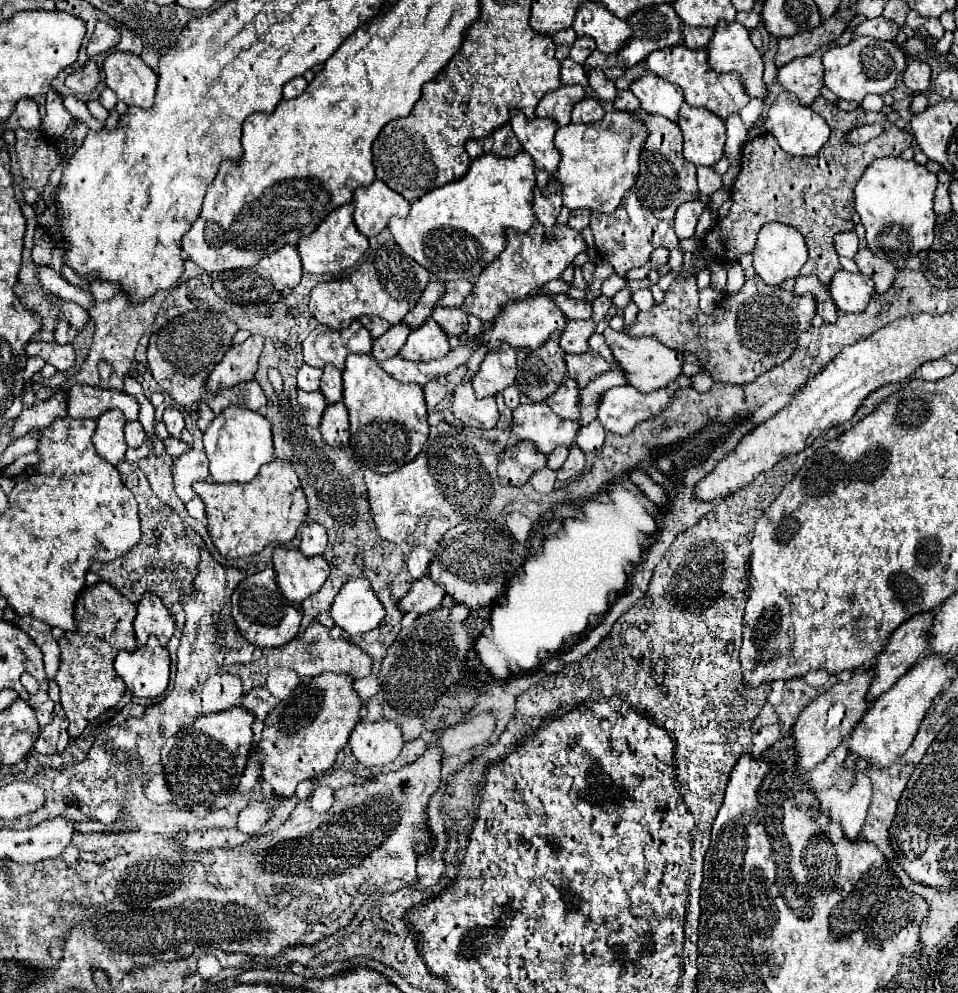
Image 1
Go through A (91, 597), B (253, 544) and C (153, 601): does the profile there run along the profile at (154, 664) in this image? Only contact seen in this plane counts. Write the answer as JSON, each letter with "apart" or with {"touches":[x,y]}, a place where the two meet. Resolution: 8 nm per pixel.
{"A":{"touches":[116,670]},"B":"apart","C":{"touches":[156,638]}}

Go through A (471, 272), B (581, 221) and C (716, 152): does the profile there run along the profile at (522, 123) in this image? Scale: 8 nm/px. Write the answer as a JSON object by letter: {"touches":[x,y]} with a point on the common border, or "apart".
{"A":{"touches":[531,158]},"B":"apart","C":"apart"}

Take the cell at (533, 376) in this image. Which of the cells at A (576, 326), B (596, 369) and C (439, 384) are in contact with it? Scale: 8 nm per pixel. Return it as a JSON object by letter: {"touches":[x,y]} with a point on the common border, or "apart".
{"A":{"touches":[561,344]},"B":{"touches":[565,364]},"C":"apart"}

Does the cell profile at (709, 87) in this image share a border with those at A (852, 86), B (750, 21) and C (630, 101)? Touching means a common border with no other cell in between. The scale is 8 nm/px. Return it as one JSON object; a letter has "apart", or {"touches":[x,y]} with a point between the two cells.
{"A":"apart","B":"apart","C":"apart"}

